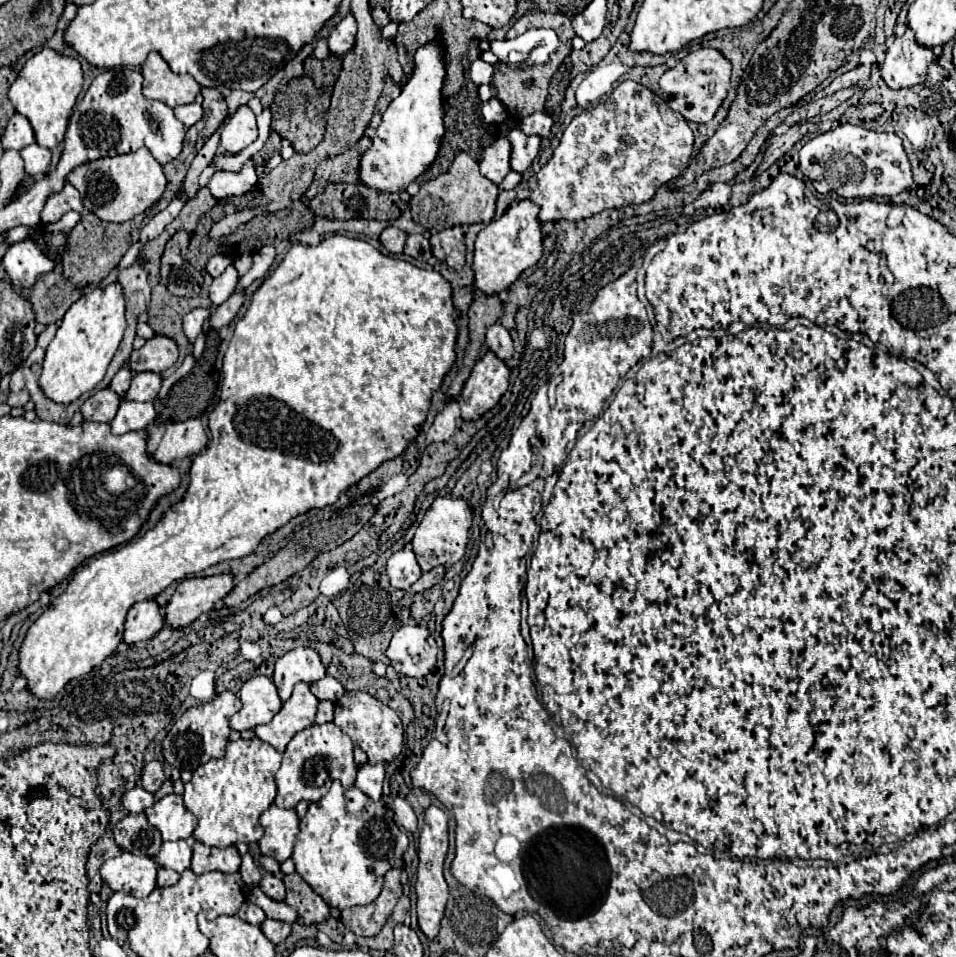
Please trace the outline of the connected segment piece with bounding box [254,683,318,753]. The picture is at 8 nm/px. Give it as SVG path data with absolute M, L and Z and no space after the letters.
M298 683L294 687L292 697L284 701L282 709L274 715L274 719L254 729L256 737L268 741L272 747L276 747L282 753L298 731L314 723L316 709L318 709L318 699L312 695L310 685Z

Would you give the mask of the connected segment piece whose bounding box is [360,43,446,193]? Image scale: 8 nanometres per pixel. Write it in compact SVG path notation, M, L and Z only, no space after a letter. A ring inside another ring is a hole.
M428 43L414 55L414 61L416 69L412 77L384 111L382 123L372 137L372 147L360 159L360 183L380 193L400 193L420 177L436 159L444 135L442 81L446 71L442 47L438 43Z

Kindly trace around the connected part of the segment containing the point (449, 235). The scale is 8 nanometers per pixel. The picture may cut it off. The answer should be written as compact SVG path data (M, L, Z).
M450 227L440 233L434 233L430 237L430 245L432 245L434 257L446 263L448 267L452 269L464 267L466 247L464 247L464 233L460 227Z

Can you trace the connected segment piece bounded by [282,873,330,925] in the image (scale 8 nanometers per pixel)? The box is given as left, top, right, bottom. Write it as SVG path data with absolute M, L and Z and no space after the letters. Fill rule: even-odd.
M284 875L284 885L286 885L286 903L298 911L300 921L304 925L316 925L324 919L330 917L328 905L324 903L324 899L298 875Z

